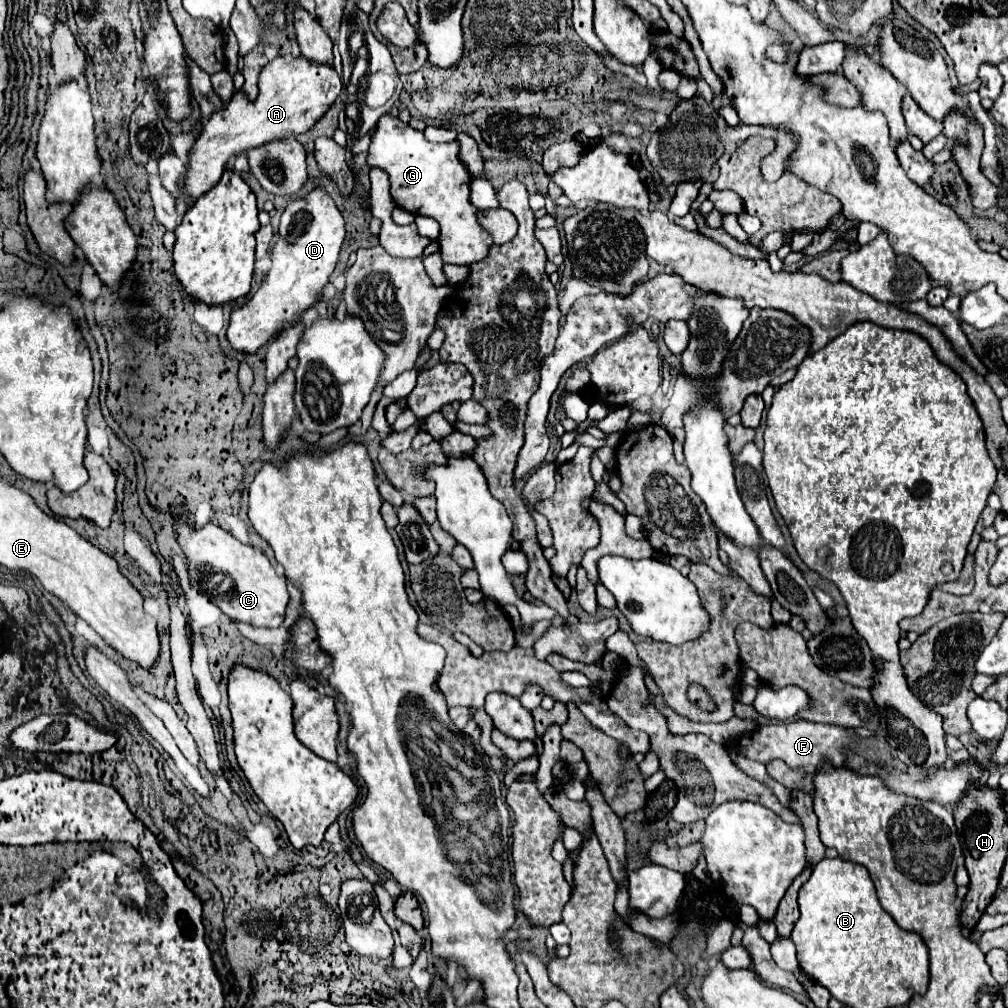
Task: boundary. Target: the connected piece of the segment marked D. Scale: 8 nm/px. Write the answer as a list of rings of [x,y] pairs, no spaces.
[[[316,187],[306,197],[290,201],[280,217],[278,241],[272,247],[272,267],[268,269],[266,277],[262,279],[260,289],[256,293],[252,293],[250,299],[244,305],[240,305],[238,309],[234,309],[230,315],[230,325],[228,325],[226,337],[228,337],[232,351],[250,353],[250,355],[256,353],[258,347],[266,345],[276,335],[280,335],[280,331],[284,327],[290,327],[292,323],[296,323],[296,319],[302,319],[302,313],[316,307],[316,303],[322,297],[322,289],[326,287],[326,283],[336,267],[342,241],[344,241],[344,217],[338,211],[338,207],[334,205],[332,197],[326,193],[326,189]]]

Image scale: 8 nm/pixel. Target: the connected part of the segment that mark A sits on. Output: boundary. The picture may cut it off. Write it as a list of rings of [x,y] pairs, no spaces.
[[[278,55],[262,69],[258,89],[260,93],[254,103],[248,103],[246,95],[242,91],[236,91],[230,103],[224,107],[224,111],[216,111],[216,115],[212,115],[212,119],[208,119],[208,123],[204,125],[200,139],[190,149],[190,167],[184,173],[180,195],[174,199],[178,215],[186,211],[186,197],[196,201],[200,195],[204,195],[218,183],[230,155],[238,155],[246,149],[260,147],[272,139],[284,139],[290,135],[310,131],[314,123],[324,117],[324,113],[340,95],[342,81],[332,65],[312,63],[302,55],[292,57],[290,61]]]

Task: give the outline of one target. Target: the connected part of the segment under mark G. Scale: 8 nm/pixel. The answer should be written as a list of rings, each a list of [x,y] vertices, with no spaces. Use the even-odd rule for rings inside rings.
[[[390,113],[378,119],[372,143],[368,149],[368,165],[382,167],[390,175],[390,193],[398,207],[428,215],[440,223],[440,251],[444,263],[470,265],[482,261],[492,245],[486,231],[476,221],[476,209],[470,205],[470,173],[458,159],[458,143],[430,143],[422,131],[412,129]]]

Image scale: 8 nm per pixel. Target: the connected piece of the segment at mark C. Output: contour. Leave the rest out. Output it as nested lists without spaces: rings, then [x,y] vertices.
[[[184,515],[174,517],[174,531],[188,563],[190,583],[198,593],[210,597],[210,601],[216,603],[220,611],[234,621],[250,623],[254,627],[282,625],[288,603],[286,579],[274,571],[268,557],[260,549],[236,541],[228,531],[214,523],[196,527]]]

